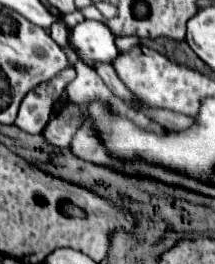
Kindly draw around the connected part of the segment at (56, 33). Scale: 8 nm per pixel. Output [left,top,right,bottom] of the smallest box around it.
[51,23,69,47]

